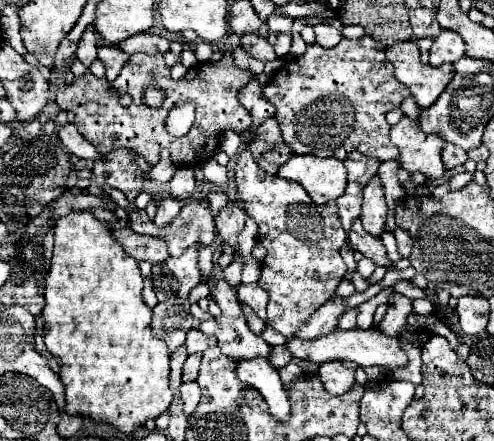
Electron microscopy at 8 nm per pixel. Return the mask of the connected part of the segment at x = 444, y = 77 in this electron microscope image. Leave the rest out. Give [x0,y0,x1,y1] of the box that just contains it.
[386,41,452,107]

